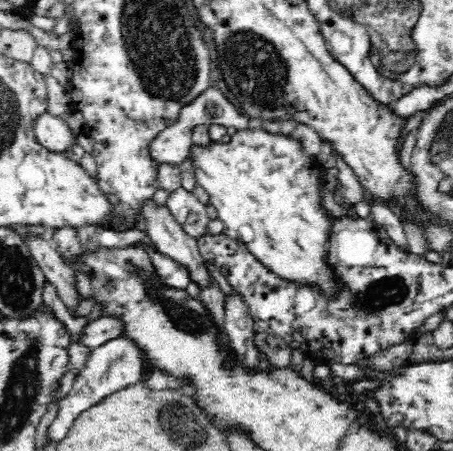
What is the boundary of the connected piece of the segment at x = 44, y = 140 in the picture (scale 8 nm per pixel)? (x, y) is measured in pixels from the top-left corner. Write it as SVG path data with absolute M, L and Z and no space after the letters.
M48 113L37 121L36 135L38 141L51 153L68 152L79 137L68 128L62 118Z

